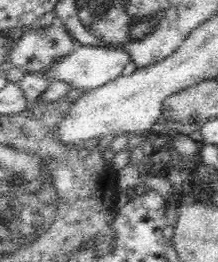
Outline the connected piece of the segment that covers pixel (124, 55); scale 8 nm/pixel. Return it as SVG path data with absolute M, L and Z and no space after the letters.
M98 44L96 46L81 46L77 51L73 51L69 57L56 64L44 76L47 79L55 81L65 81L73 84L75 93L97 89L103 87L105 84L111 84L111 81L116 81L123 76L123 69L133 62L129 50L123 50L121 46L107 46L105 44Z

